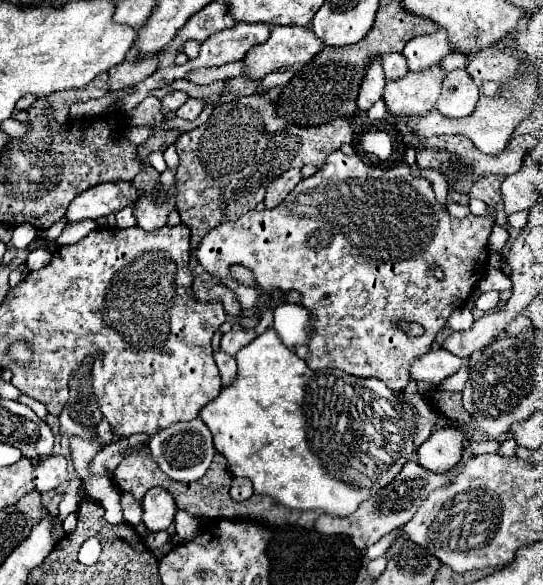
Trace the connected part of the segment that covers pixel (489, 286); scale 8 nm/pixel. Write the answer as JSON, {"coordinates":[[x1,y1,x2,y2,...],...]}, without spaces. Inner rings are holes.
{"coordinates":[[488,268,484,278,478,282,478,288,480,288,480,292,490,292,490,290,502,292,502,290,510,290,512,288,512,280,500,268]]}

